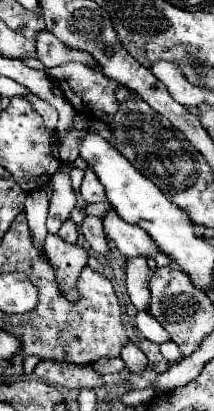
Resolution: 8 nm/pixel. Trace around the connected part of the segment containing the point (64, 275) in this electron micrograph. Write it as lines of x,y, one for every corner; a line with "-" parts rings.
48,233
44,241
44,253
56,271
56,279
60,283
62,293
66,295
66,299
76,301
78,293
74,289
74,283
76,277
80,275
80,269
88,263
86,249
80,245
70,245
58,235

